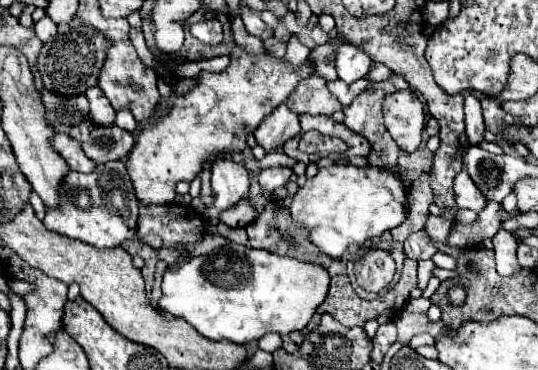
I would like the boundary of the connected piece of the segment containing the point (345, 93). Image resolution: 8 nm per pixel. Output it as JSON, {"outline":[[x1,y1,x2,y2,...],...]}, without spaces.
{"outline":[[362,78,362,80,356,80,356,82,352,82,352,84,346,84,346,82,342,82,342,80,334,80,334,82,328,82,326,86,328,86,330,94,340,100,342,106,350,106,350,102,352,102,360,92,364,92,364,90,368,88,368,84,370,84,370,82,368,82,366,78]]}

